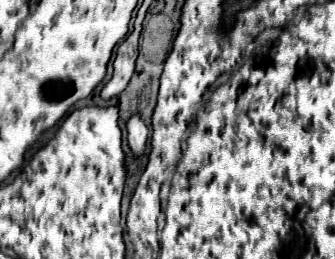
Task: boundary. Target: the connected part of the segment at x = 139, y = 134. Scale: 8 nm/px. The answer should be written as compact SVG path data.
M134 115L128 121L128 147L134 155L134 159L142 157L148 147L148 127L144 125L144 121L140 121L138 115Z

